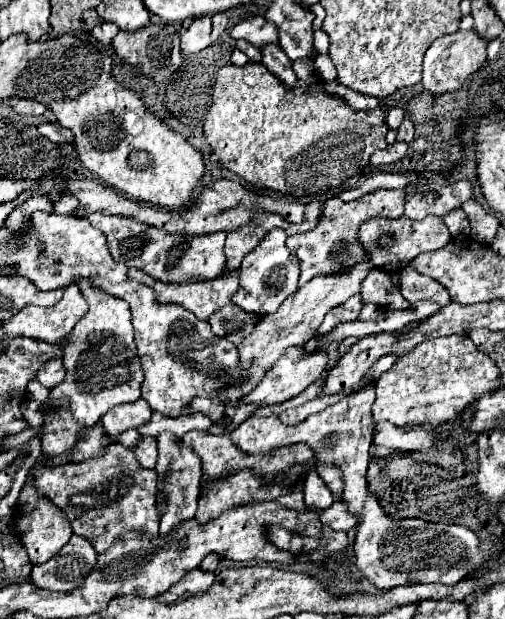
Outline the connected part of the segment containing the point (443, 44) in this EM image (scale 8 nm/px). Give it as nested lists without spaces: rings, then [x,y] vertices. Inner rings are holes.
[[[474,30],[454,32],[450,36],[436,40],[424,54],[422,88],[430,94],[444,94],[444,92],[458,90],[464,84],[464,80],[486,62],[486,46],[488,42],[482,40]]]

